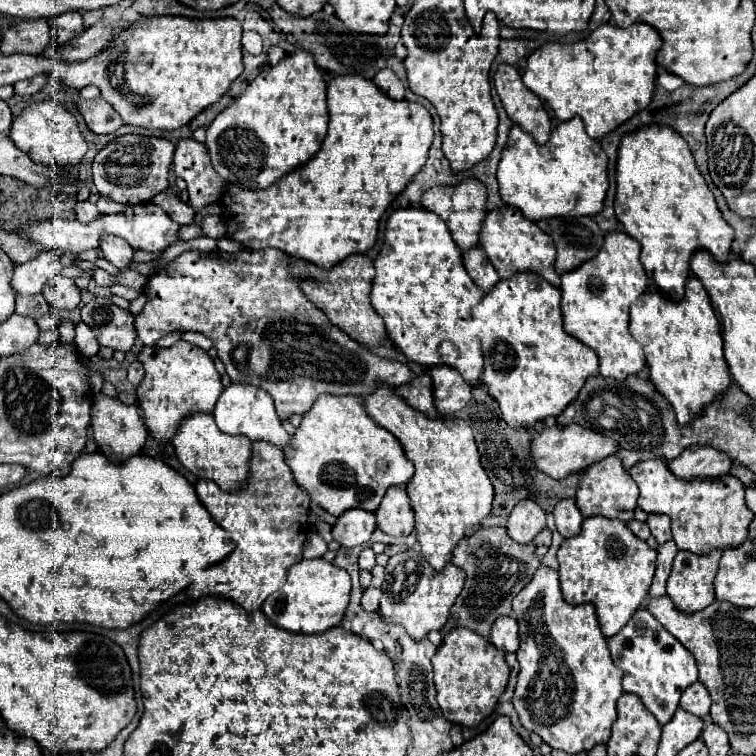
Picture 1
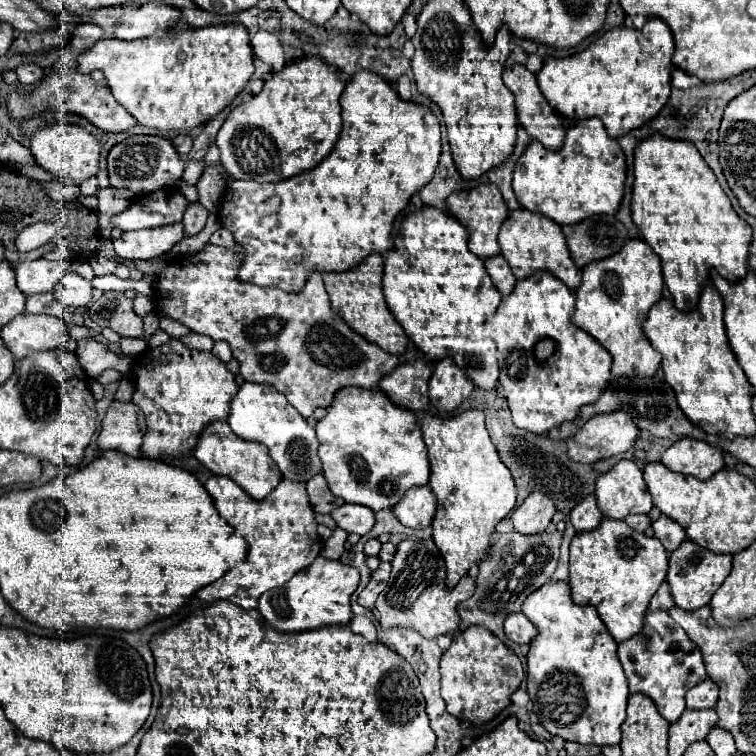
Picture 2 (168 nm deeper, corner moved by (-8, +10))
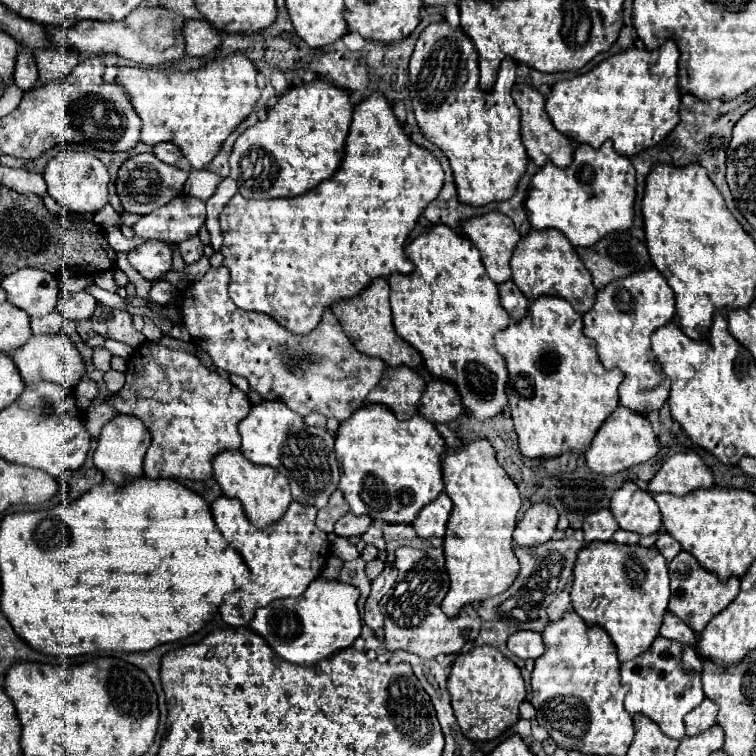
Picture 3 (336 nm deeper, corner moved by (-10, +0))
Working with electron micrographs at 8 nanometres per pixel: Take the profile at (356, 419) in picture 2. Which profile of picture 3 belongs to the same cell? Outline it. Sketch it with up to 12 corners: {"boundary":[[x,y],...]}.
{"boundary":[[366,404],[334,452],[352,514],[412,524],[444,490],[444,440]]}

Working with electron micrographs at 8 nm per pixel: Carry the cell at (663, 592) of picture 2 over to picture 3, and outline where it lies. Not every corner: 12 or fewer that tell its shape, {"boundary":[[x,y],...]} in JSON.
{"boundary":[[672,612],[664,614],[660,636],[694,644],[694,632]]}

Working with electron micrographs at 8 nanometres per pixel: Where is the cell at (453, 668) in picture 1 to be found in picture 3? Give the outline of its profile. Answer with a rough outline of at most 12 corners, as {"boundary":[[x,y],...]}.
{"boundary":[[494,646],[458,654],[448,692],[470,740],[520,718],[520,668]]}

